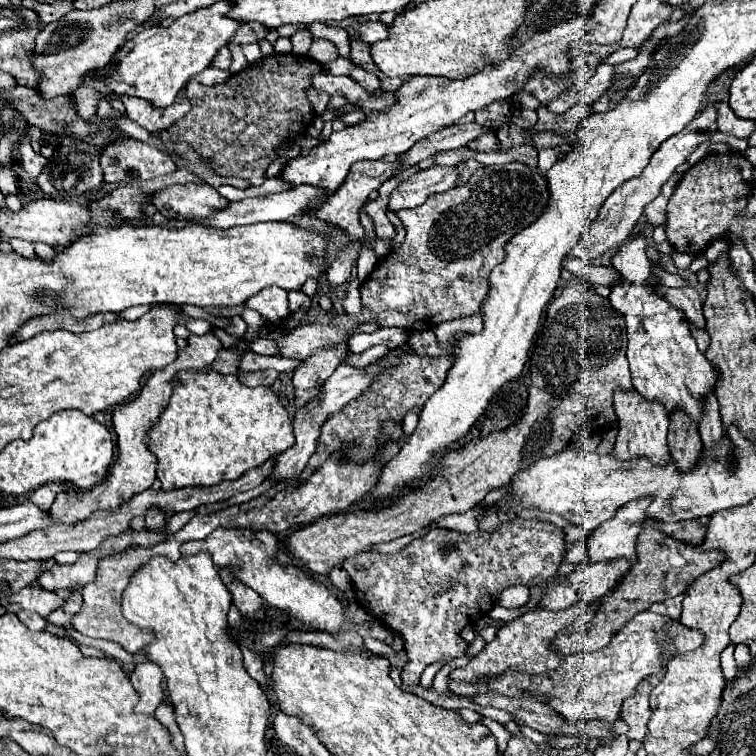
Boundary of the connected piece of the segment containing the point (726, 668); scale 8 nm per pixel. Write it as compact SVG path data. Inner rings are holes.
M729 645L723 655L721 655L721 667L723 667L723 675L729 683L733 683L737 679L737 665L735 665L735 659L733 659L733 645Z

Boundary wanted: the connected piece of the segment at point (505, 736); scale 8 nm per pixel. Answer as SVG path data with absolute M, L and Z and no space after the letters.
M483 717L481 719L481 723L485 723L485 727L489 727L489 731L495 735L495 739L497 739L497 747L499 747L499 753L503 753L503 749L507 747L507 742L509 741L511 735L501 723L497 723L497 721L491 721L491 719L487 719L487 717Z

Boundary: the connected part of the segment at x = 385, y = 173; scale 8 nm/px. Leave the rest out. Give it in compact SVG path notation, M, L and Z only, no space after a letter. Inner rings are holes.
M357 161L357 163L353 163L343 185L327 199L327 203L323 203L323 207L319 207L319 211L315 211L315 217L341 227L343 231L347 231L347 235L351 239L365 241L367 235L365 235L365 229L359 221L359 207L367 201L367 195L371 191L379 189L381 183L395 173L395 169L397 169L397 163L383 163L383 161Z

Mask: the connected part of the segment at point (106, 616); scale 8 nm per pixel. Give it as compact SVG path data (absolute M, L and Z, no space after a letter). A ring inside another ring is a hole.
M165 541L155 545L155 547L127 547L125 551L121 553L113 553L109 557L103 557L99 559L99 567L97 567L97 577L93 583L89 585L83 585L83 605L81 609L75 613L75 617L71 619L71 627L75 631L79 631L81 635L85 637L95 637L95 639L107 639L107 641L113 641L113 643L119 643L125 651L129 653L137 653L141 651L141 647L145 647L147 643L153 641L153 633L151 631L143 631L143 629L137 629L133 627L125 617L123 617L123 611L121 611L121 593L123 589L127 587L127 581L131 577L131 573L135 569L139 569L143 563L147 563L151 557L155 555L167 555L169 559L179 559L179 551L175 549L165 549Z

